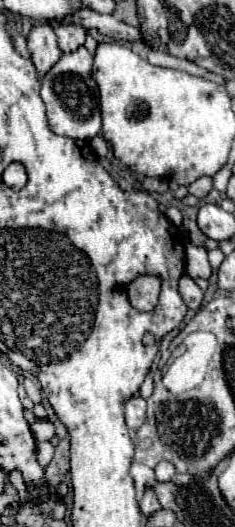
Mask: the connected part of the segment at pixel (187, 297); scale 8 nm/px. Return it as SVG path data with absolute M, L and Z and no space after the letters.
M184 275L180 279L180 295L182 295L184 303L188 305L188 309L192 309L192 311L196 311L202 305L202 301L204 301L202 289L188 275Z

